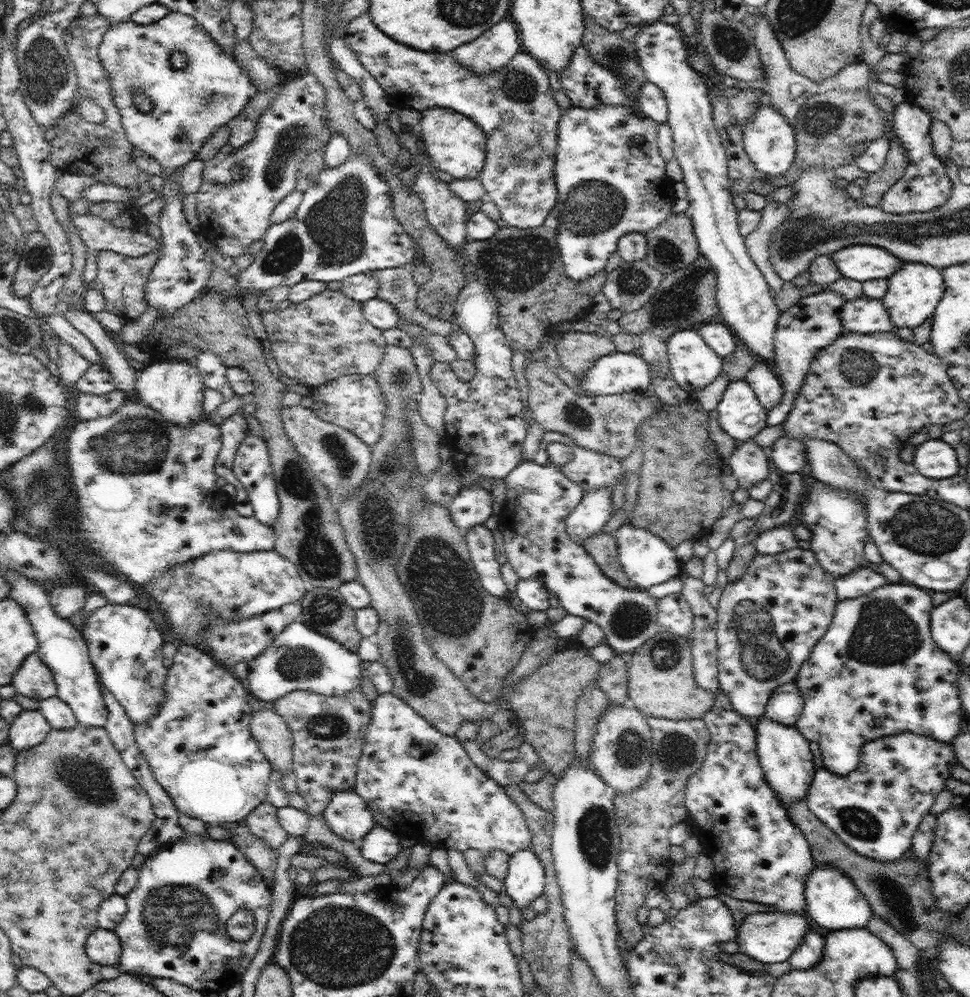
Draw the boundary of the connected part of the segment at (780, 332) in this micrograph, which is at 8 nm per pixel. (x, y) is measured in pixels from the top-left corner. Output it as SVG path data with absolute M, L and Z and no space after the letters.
M824 290L810 296L803 296L795 306L781 313L774 335L776 360L774 360L772 367L779 377L784 395L782 395L780 403L768 411L766 426L783 424L793 408L794 398L806 379L814 357L826 346L834 344L834 340L843 334L840 316L844 304L846 301L834 290Z

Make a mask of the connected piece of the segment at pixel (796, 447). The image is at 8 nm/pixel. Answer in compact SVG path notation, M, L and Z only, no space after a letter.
M788 435L775 441L768 450L768 457L782 472L787 473L802 471L808 464L803 441Z

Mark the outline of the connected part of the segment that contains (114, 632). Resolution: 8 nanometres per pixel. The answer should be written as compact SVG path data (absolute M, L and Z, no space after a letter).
M108 602L86 618L82 638L88 645L89 657L100 677L100 682L122 705L133 725L147 724L155 718L164 700L164 684L166 684L168 669L162 663L162 648L165 644L162 632L146 611L126 603Z

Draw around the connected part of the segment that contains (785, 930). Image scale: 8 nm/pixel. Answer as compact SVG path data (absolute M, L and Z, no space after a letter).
M780 910L748 914L739 927L737 942L742 952L762 963L788 961L794 951L802 944L810 924L803 914L783 913Z

